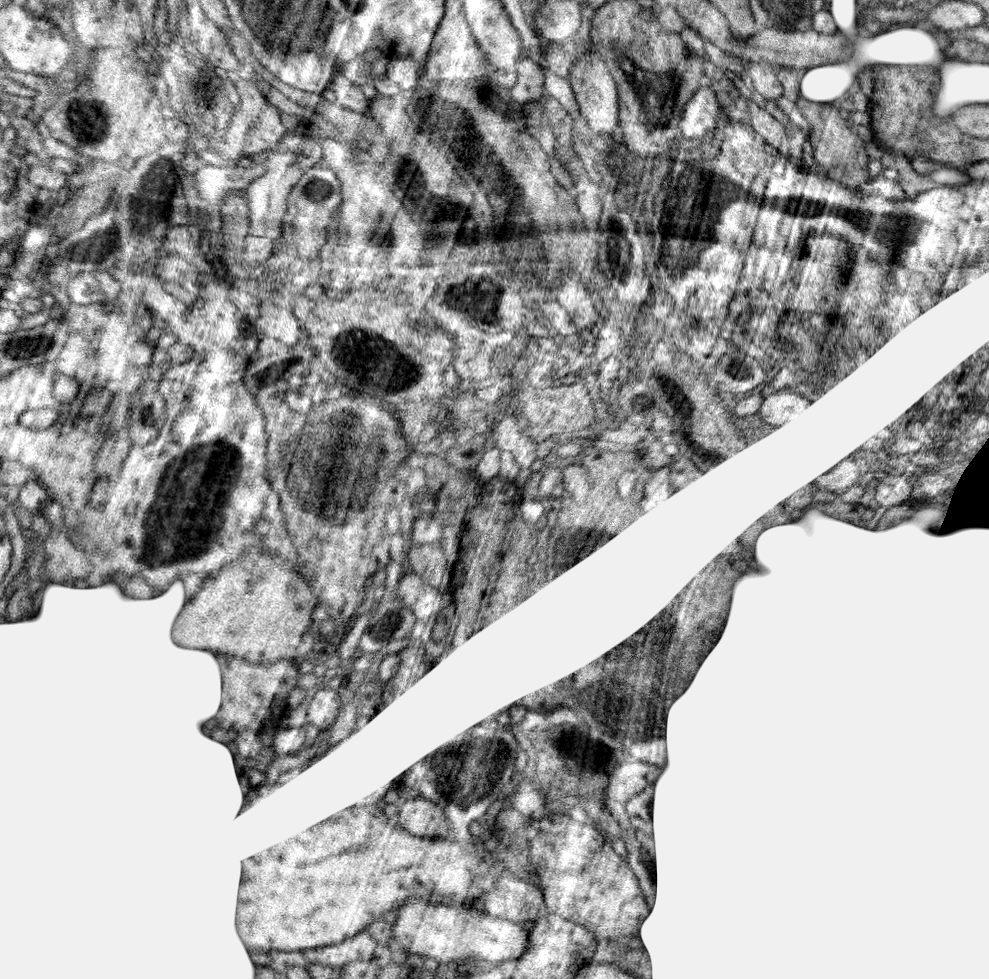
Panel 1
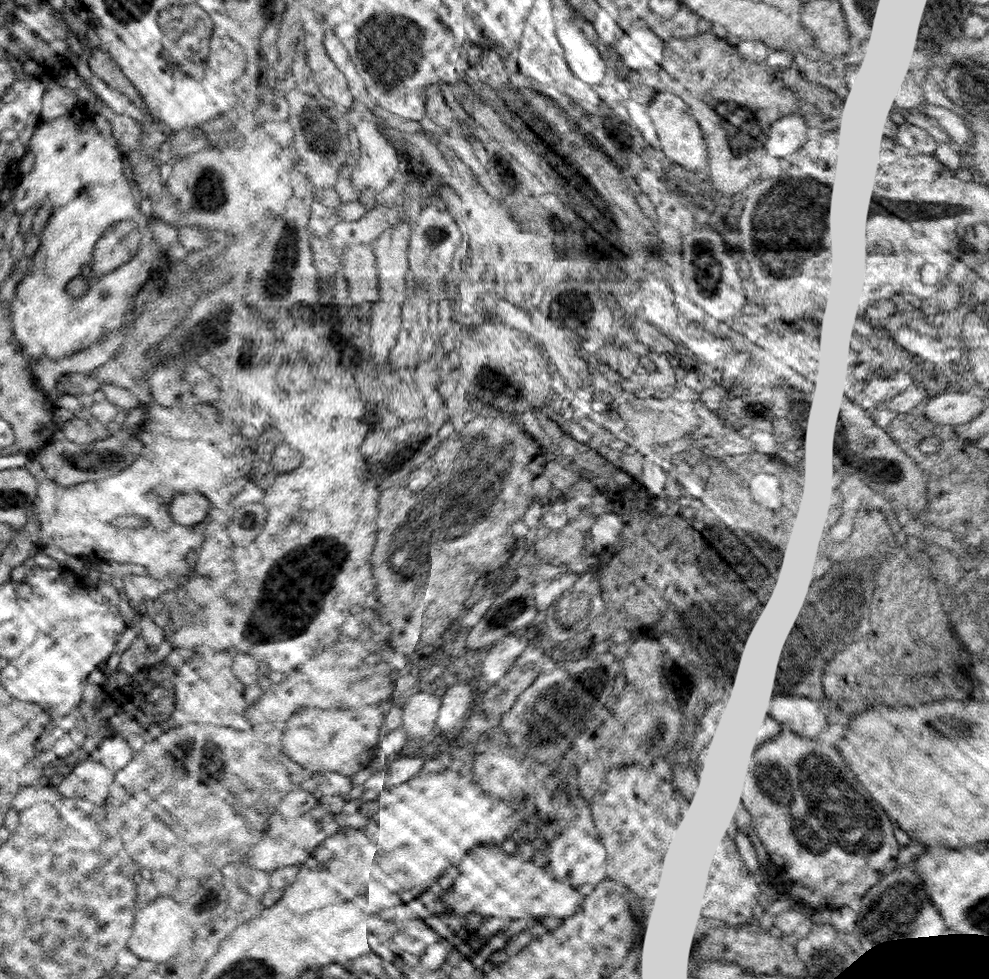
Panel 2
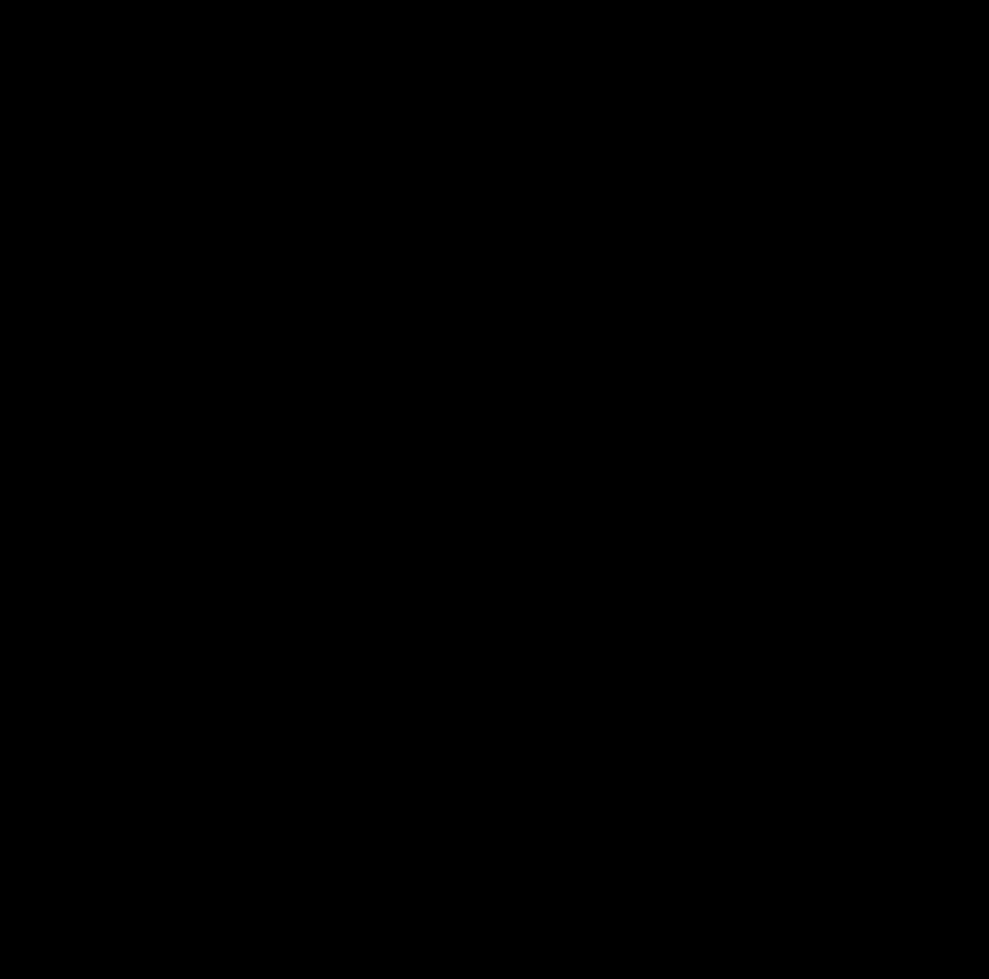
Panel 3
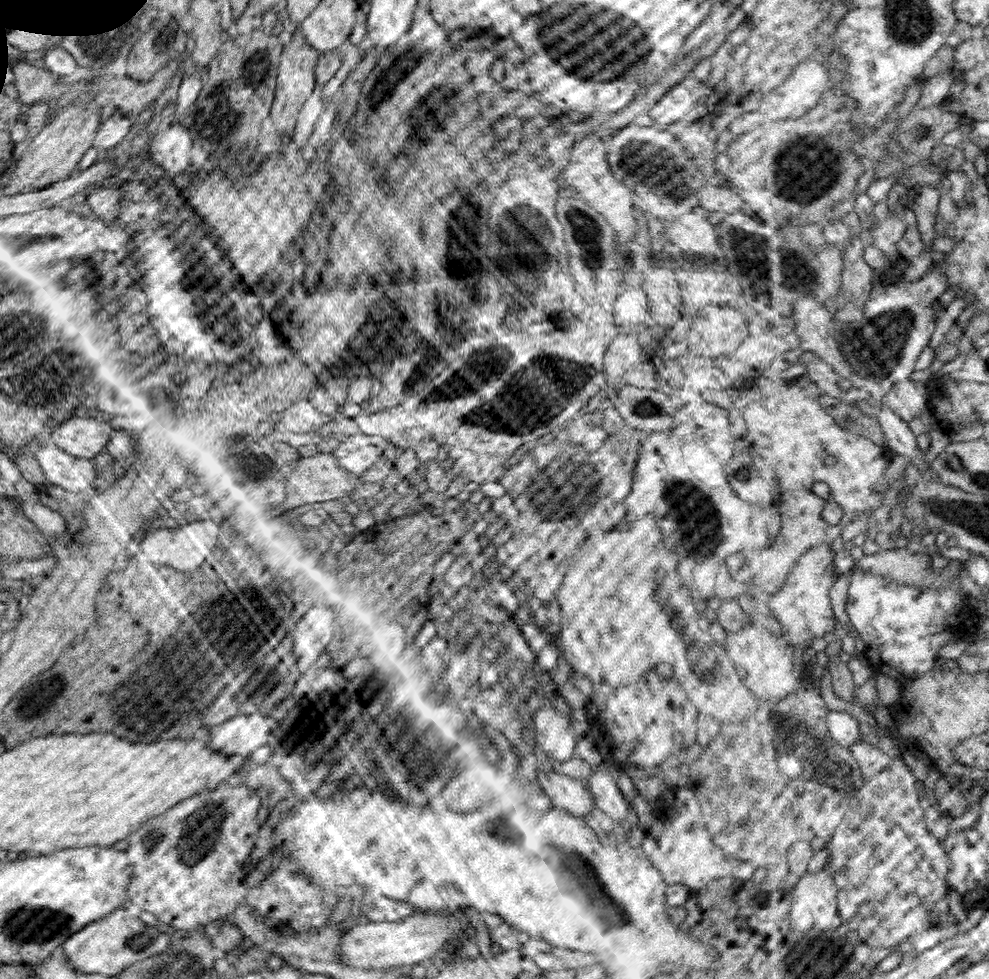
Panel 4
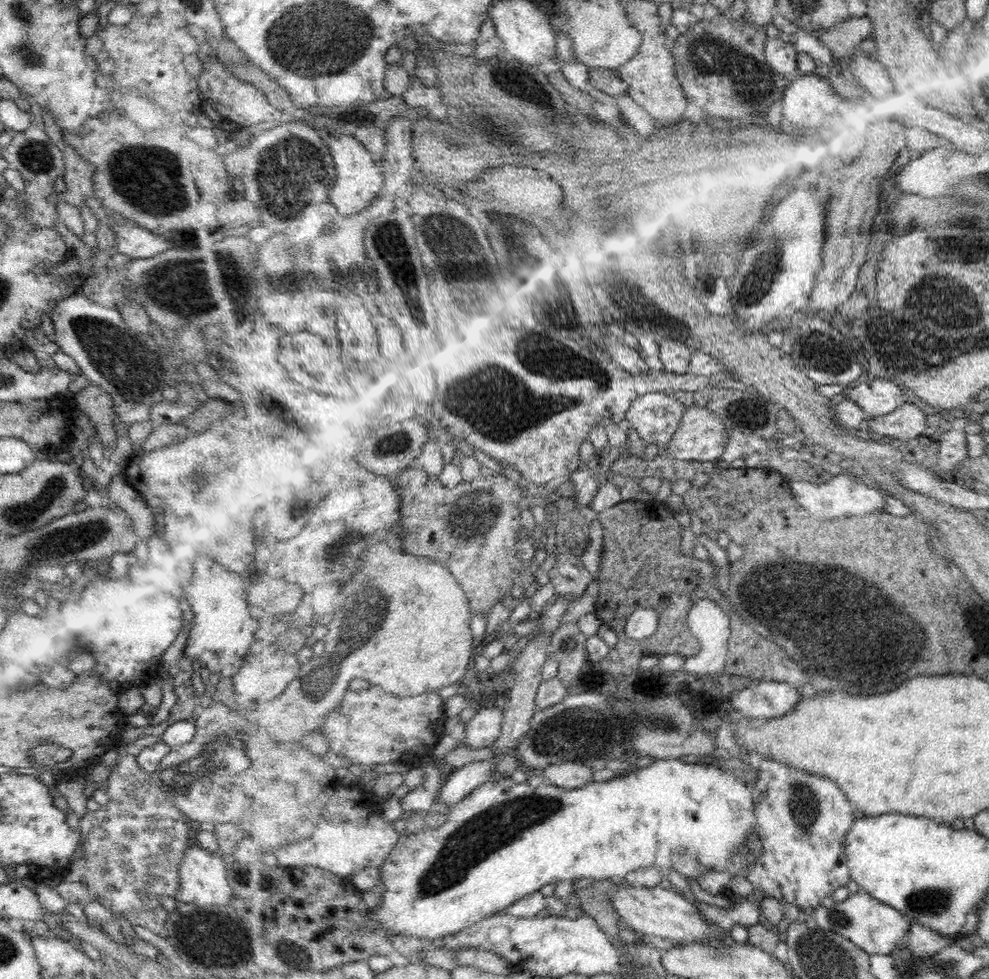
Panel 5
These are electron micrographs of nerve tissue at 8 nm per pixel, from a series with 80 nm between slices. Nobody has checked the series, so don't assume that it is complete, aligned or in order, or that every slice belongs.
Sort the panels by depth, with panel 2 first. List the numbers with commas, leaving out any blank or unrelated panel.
2, 1, 4, 5

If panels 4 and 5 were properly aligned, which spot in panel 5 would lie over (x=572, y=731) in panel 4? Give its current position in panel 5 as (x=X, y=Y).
(x=462, y=727)

